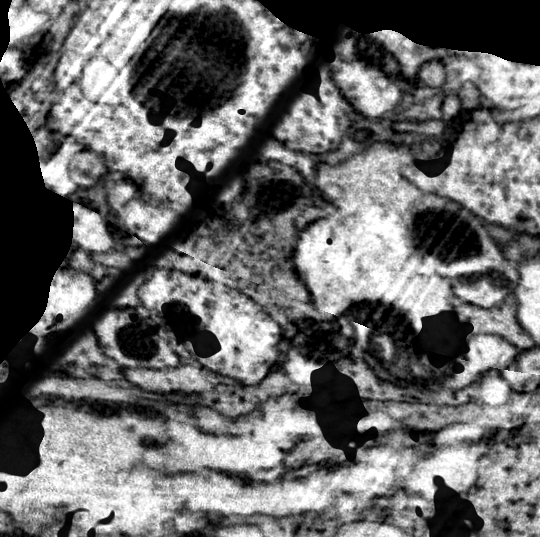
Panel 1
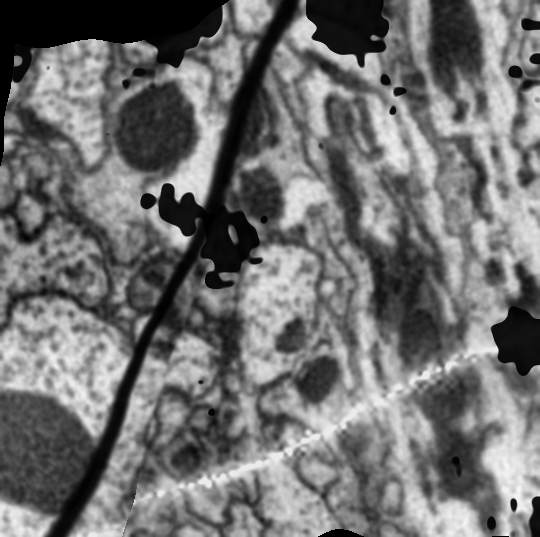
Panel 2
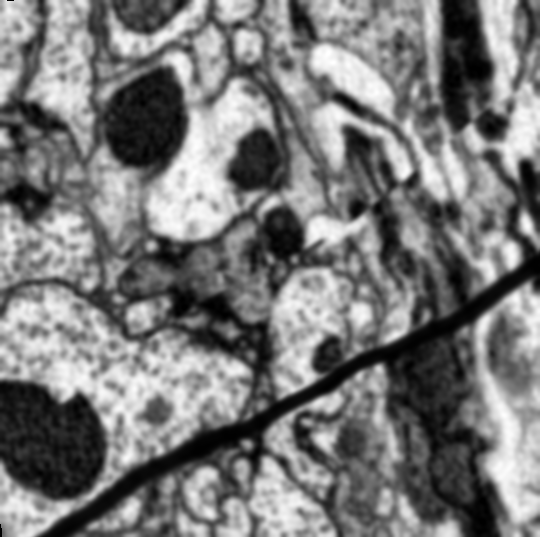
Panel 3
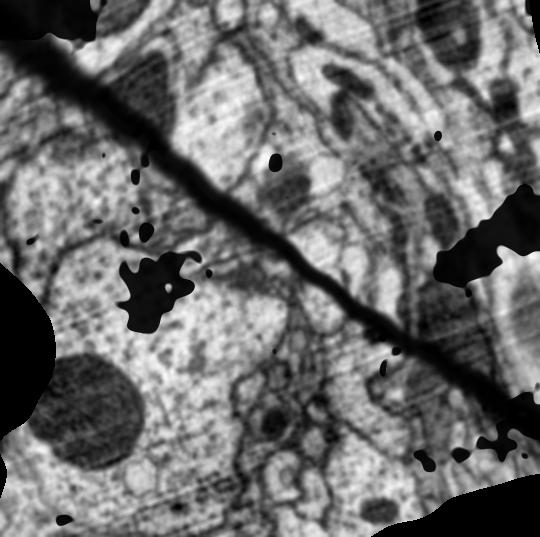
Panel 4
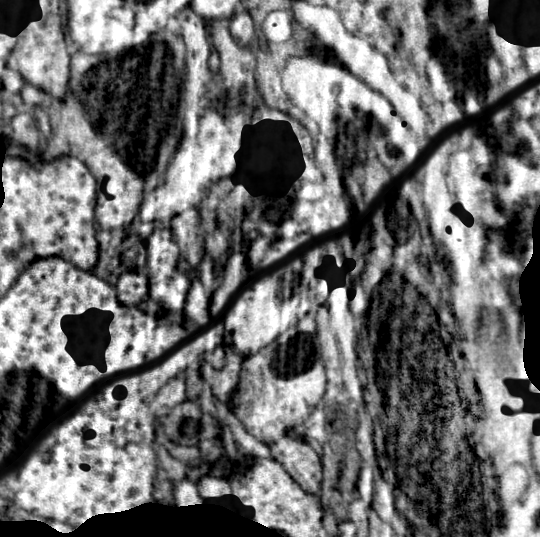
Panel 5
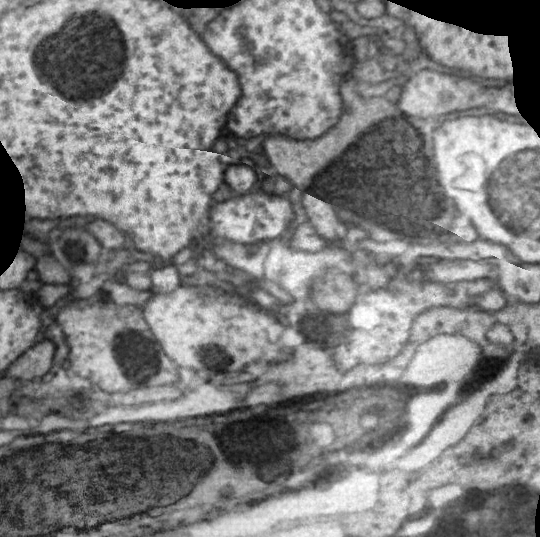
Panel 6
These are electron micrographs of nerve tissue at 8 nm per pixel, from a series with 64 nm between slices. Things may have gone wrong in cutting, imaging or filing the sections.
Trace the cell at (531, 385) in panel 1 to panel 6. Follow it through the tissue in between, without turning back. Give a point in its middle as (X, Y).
(494, 300)

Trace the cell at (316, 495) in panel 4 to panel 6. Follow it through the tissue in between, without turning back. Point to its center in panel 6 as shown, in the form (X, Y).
(11, 273)

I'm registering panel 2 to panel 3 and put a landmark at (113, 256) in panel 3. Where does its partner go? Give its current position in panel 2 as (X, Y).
(118, 266)

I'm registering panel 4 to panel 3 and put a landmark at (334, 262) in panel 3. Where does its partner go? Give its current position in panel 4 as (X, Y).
(325, 214)

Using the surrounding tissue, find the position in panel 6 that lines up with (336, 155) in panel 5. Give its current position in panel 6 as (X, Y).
(369, 389)

